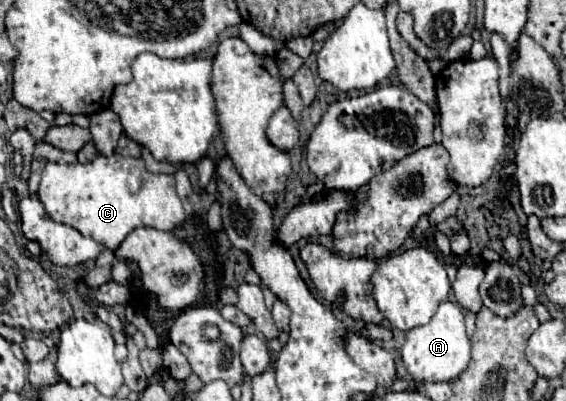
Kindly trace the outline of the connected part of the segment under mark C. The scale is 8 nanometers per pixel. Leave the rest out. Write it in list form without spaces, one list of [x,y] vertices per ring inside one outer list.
[[[117,153],[111,157],[97,155],[85,165],[47,163],[37,197],[51,219],[71,225],[81,235],[95,239],[111,251],[115,251],[137,227],[173,231],[185,221],[183,201],[175,191],[175,177],[149,173],[143,159],[123,157]]]

